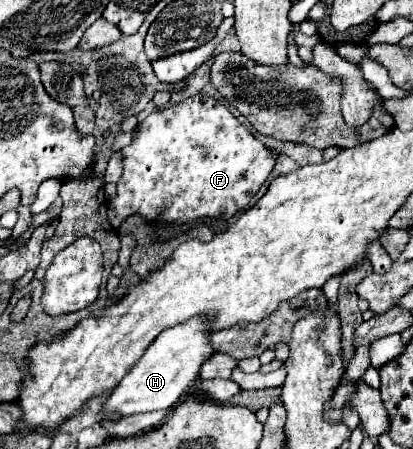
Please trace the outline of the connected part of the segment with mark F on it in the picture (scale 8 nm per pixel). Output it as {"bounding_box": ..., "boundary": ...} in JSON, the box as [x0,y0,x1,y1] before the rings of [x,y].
{"bounding_box":[107,95,277,229],"boundary":[[[191,95],[147,115],[121,155],[123,175],[117,197],[107,207],[115,229],[129,215],[141,215],[149,223],[177,225],[203,217],[229,219],[249,205],[277,161],[277,155],[225,103],[209,95]]]}

